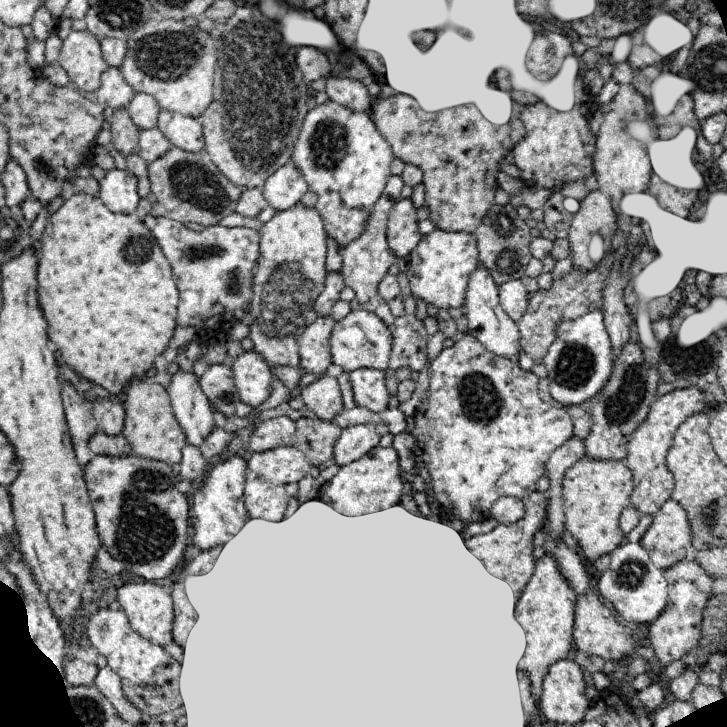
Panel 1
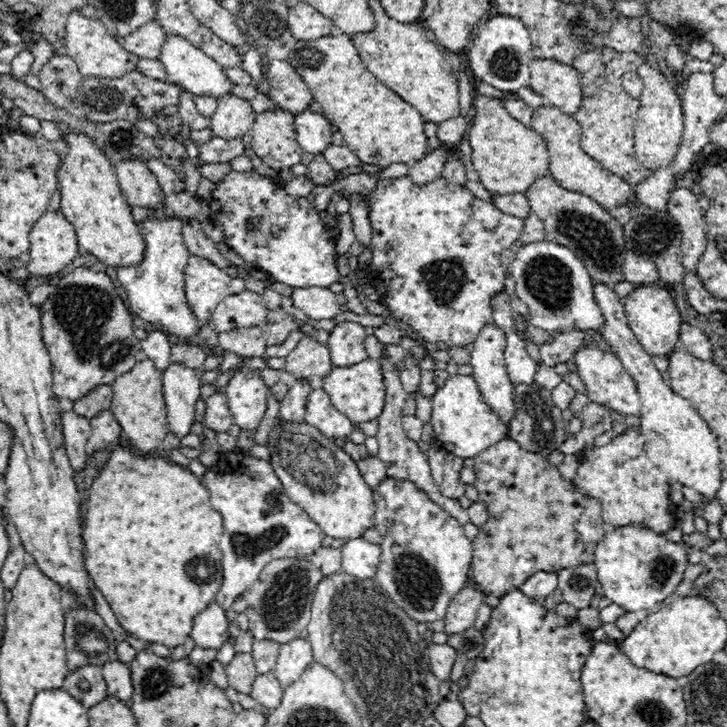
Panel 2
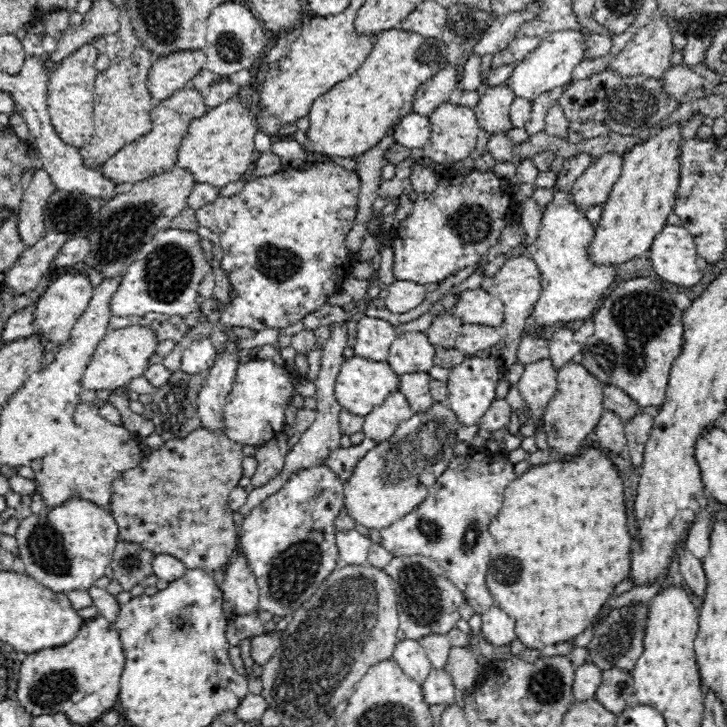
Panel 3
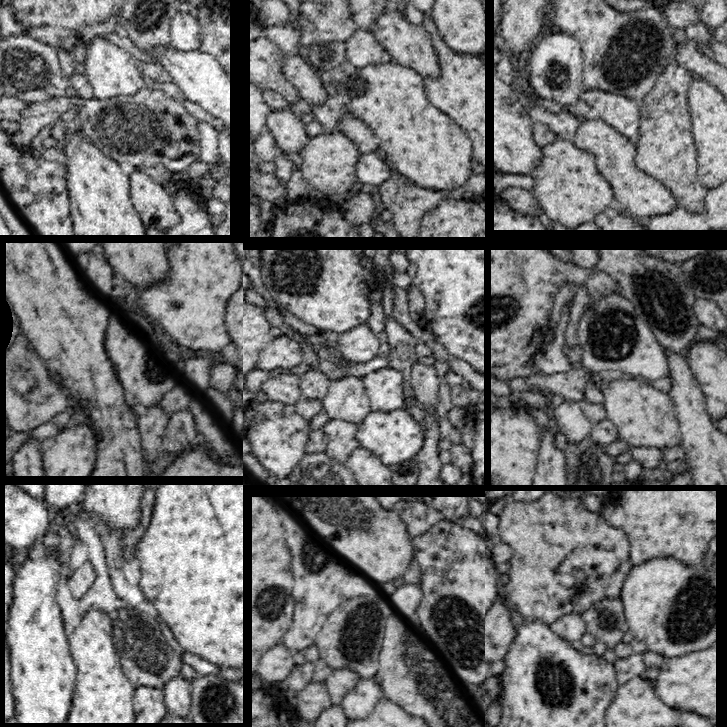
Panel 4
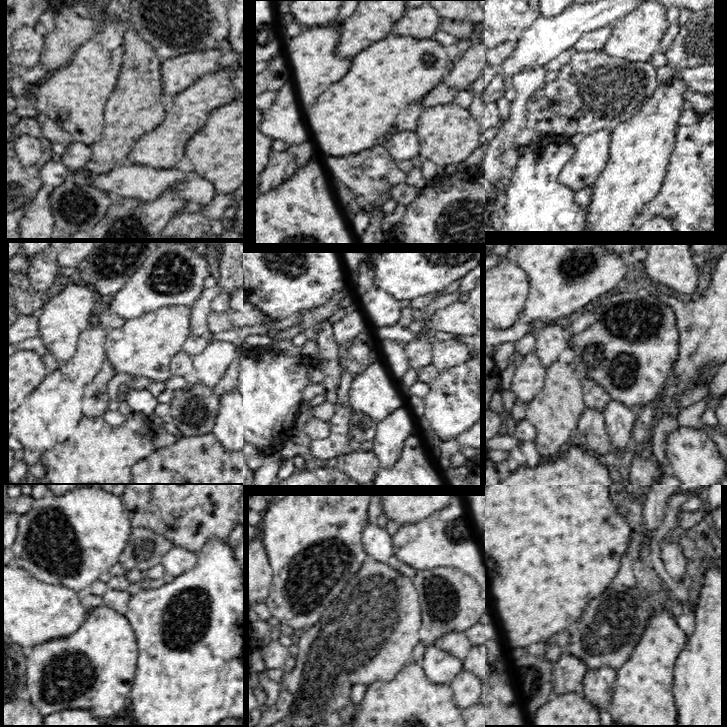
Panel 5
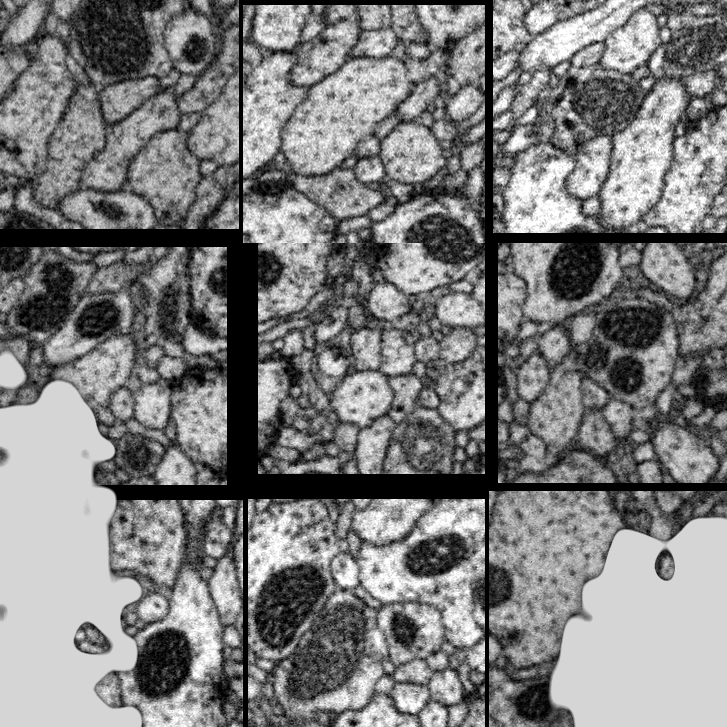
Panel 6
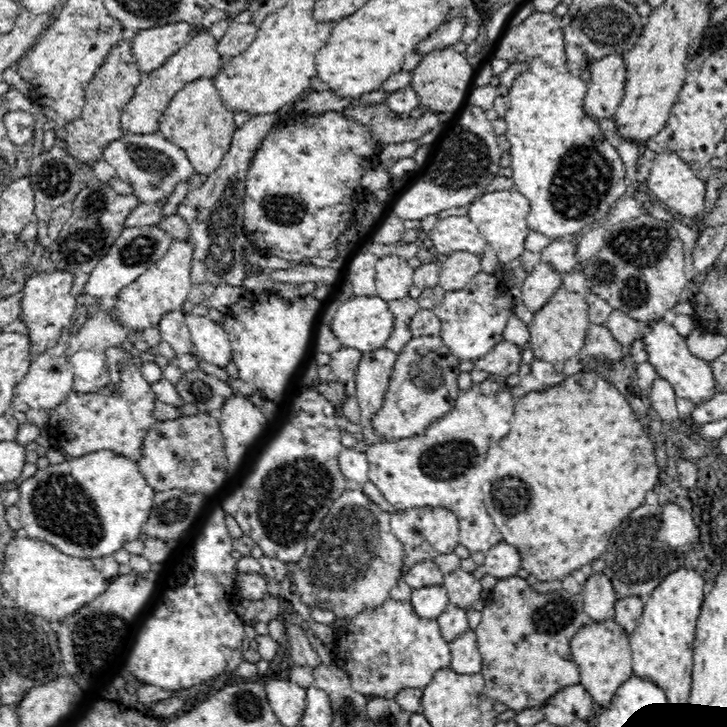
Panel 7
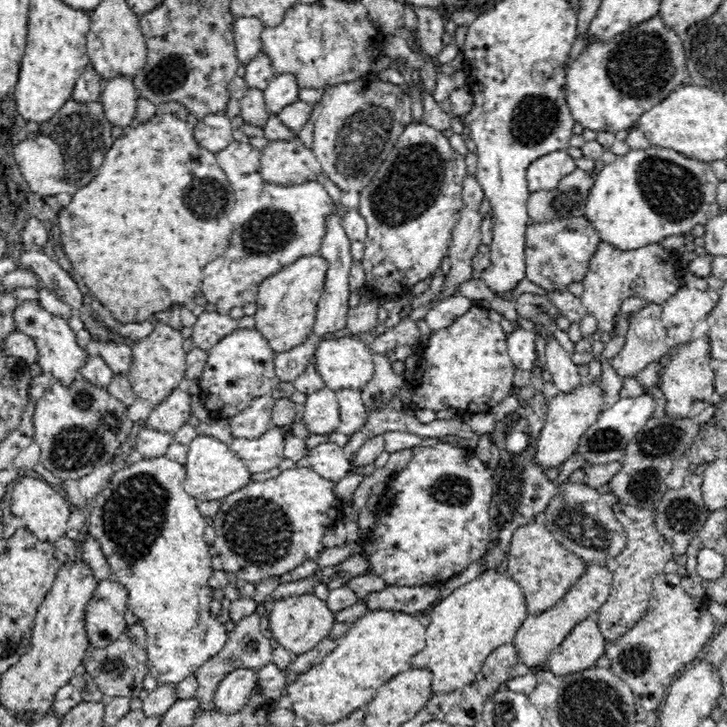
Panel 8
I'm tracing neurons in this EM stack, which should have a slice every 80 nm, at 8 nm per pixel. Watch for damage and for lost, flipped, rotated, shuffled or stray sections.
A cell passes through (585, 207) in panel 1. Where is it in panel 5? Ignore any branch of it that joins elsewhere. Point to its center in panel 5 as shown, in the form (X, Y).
(143, 347)

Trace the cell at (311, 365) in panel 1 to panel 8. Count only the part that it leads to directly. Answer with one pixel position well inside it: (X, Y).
(330, 309)

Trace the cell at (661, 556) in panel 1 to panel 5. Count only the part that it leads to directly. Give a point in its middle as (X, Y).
(178, 73)

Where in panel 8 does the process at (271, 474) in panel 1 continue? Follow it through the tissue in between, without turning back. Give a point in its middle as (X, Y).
(259, 455)

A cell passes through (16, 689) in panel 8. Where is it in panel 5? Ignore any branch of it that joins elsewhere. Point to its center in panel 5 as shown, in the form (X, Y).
(641, 149)

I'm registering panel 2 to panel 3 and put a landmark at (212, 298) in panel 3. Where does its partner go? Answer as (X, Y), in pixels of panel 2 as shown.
(510, 312)

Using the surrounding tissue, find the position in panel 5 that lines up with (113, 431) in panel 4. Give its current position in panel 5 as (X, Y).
(660, 435)

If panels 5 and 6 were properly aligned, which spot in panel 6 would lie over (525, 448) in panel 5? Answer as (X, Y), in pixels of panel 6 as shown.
(530, 456)

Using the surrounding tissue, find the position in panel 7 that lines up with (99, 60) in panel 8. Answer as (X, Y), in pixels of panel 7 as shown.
(618, 635)

